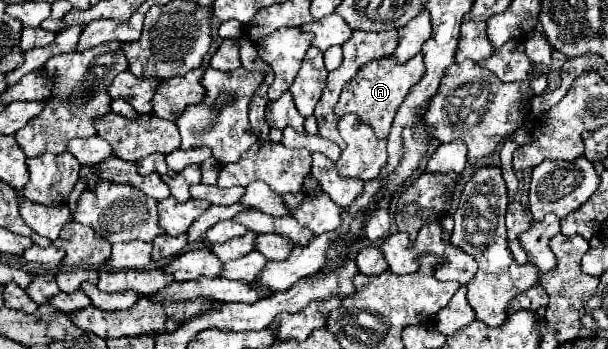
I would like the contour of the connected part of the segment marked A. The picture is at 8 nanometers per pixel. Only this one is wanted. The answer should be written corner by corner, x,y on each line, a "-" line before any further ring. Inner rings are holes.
422,53
414,55
410,61
406,63
398,63
394,59
394,55
388,57
380,57
378,61
370,61
368,65
364,65
360,69
358,75
354,75
354,81
350,81
348,85
344,85
340,99
336,103
336,115
342,117
346,113
356,113
360,121
364,121
366,125
370,125
376,135
380,139
386,139
394,121
396,111
400,109
404,97
410,93
410,89
424,77
424,61
422,61

